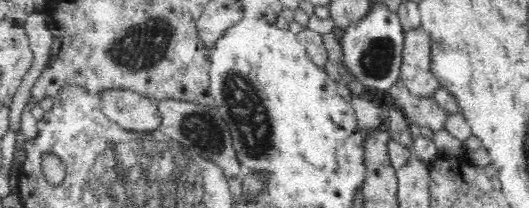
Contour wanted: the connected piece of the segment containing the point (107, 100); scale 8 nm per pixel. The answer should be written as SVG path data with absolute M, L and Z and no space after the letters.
M107 91L101 99L101 109L106 117L131 132L156 132L162 125L158 103L146 100L132 91Z

